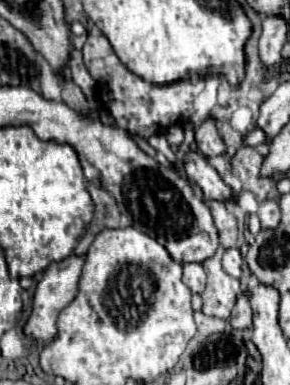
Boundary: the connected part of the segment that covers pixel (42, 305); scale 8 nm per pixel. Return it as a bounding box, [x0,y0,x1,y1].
[25,254,85,342]

